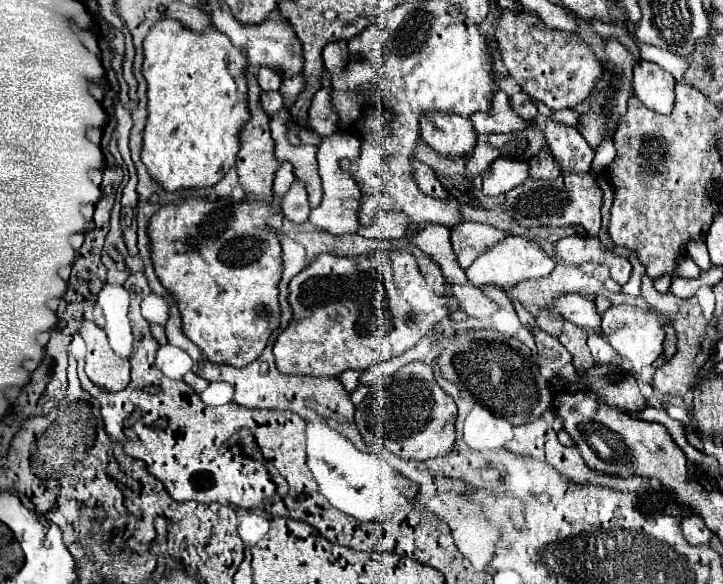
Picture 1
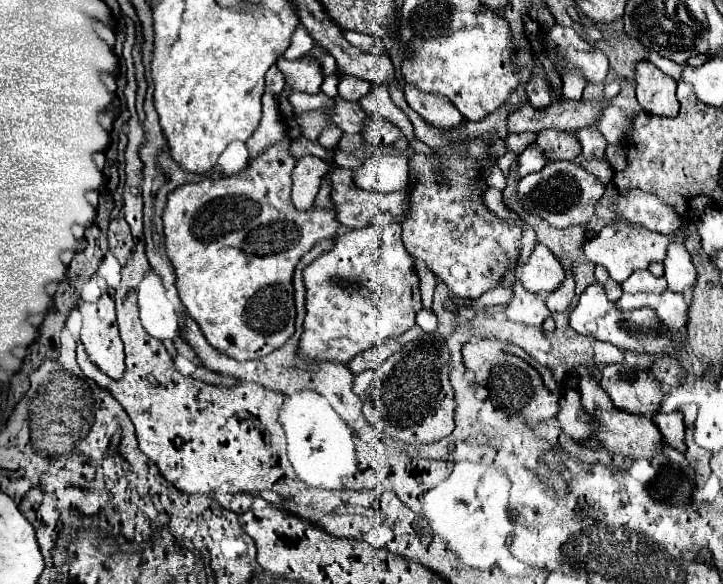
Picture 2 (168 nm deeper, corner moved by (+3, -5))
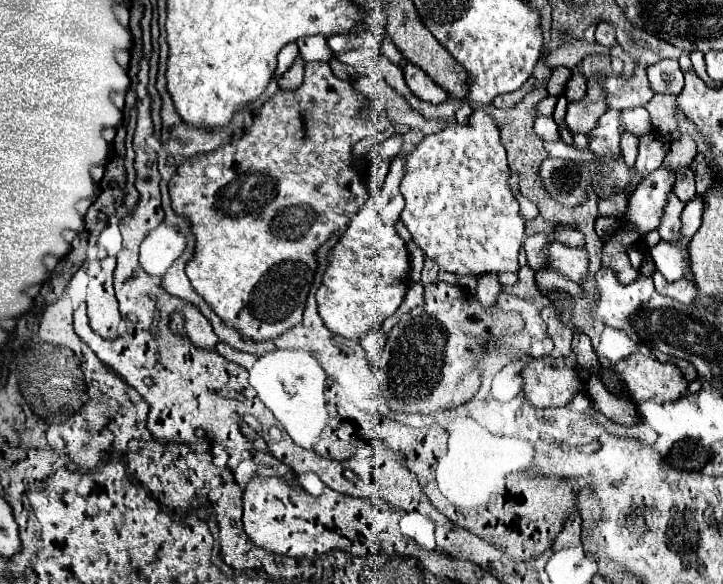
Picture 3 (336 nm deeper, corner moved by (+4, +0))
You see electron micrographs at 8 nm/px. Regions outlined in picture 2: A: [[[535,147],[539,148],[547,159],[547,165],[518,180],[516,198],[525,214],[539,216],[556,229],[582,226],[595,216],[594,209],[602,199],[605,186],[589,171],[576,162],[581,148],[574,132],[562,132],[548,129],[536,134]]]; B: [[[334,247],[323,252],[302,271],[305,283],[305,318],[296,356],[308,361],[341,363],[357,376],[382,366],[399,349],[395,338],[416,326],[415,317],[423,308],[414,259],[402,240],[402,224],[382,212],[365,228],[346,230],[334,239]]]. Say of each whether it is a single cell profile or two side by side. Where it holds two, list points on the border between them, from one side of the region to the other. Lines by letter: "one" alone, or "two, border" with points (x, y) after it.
A: two, border (575, 160), (563, 159), (547, 162)
B: two, border (394, 338), (388, 338), (363, 350), (348, 365)

